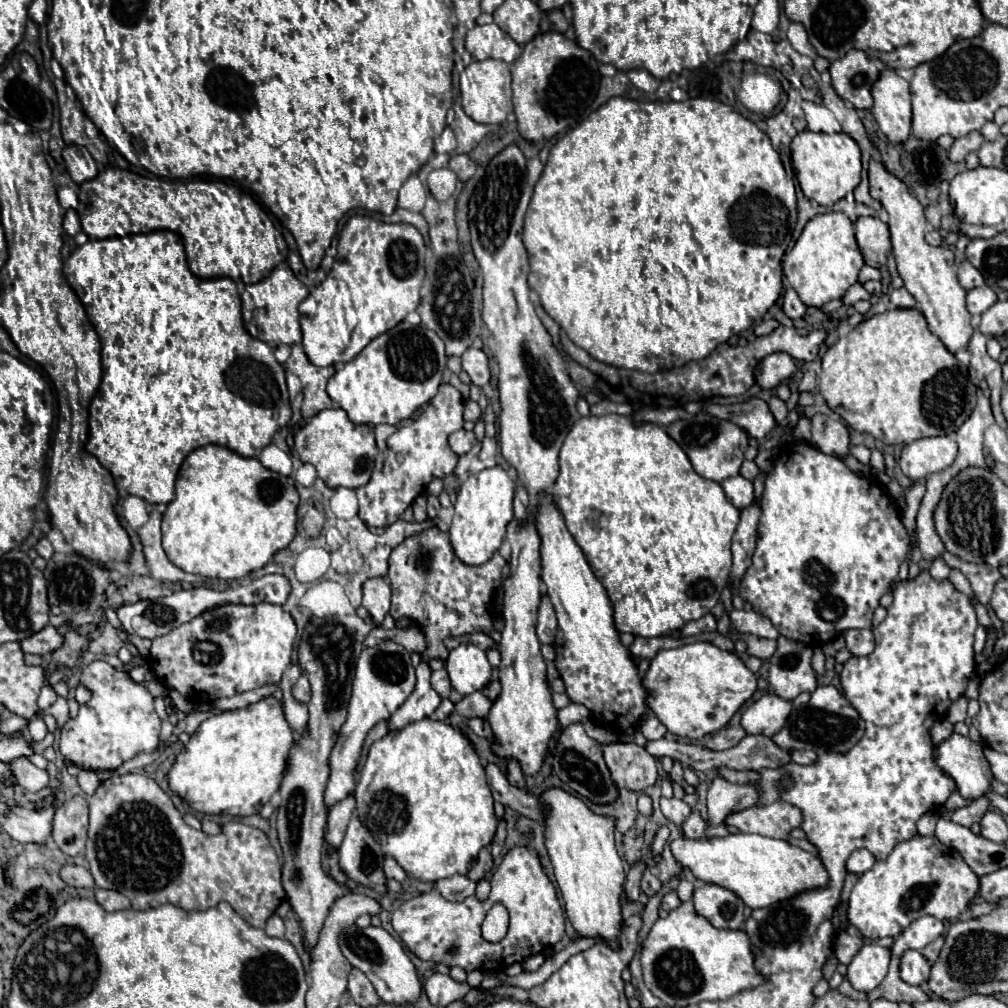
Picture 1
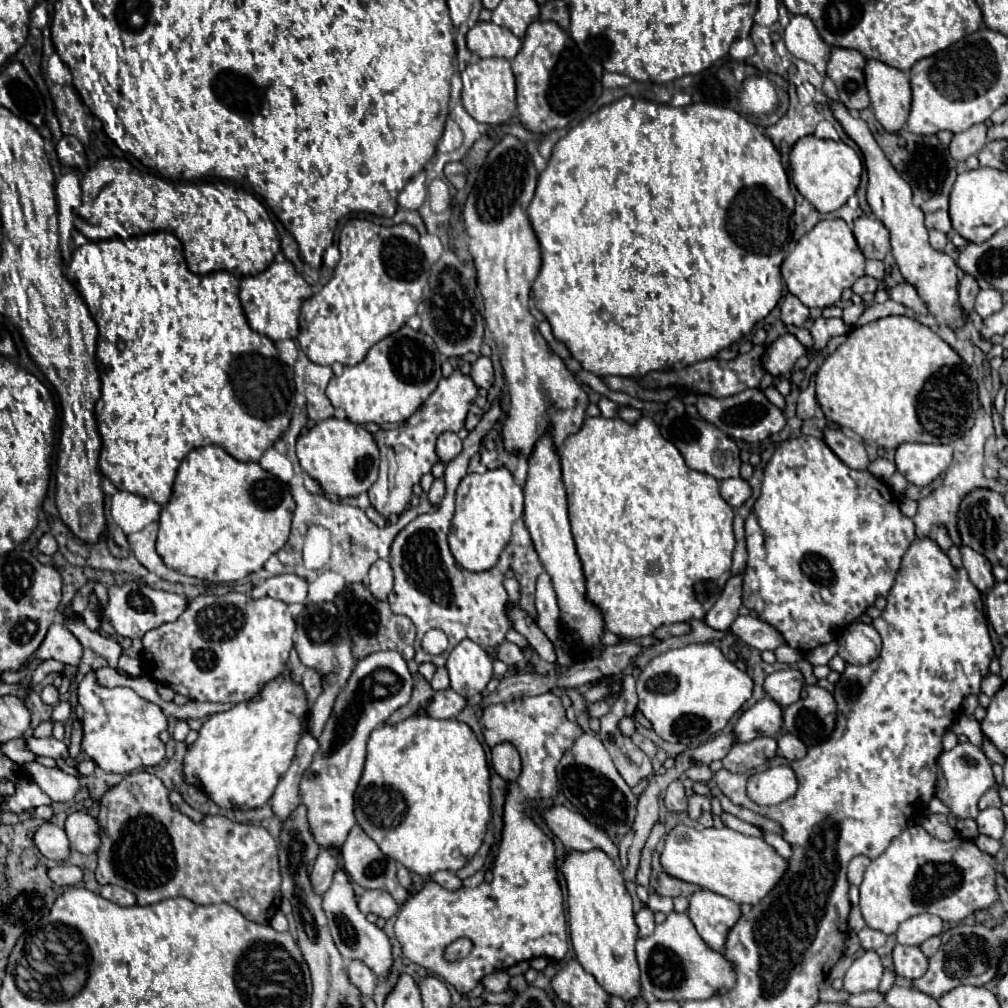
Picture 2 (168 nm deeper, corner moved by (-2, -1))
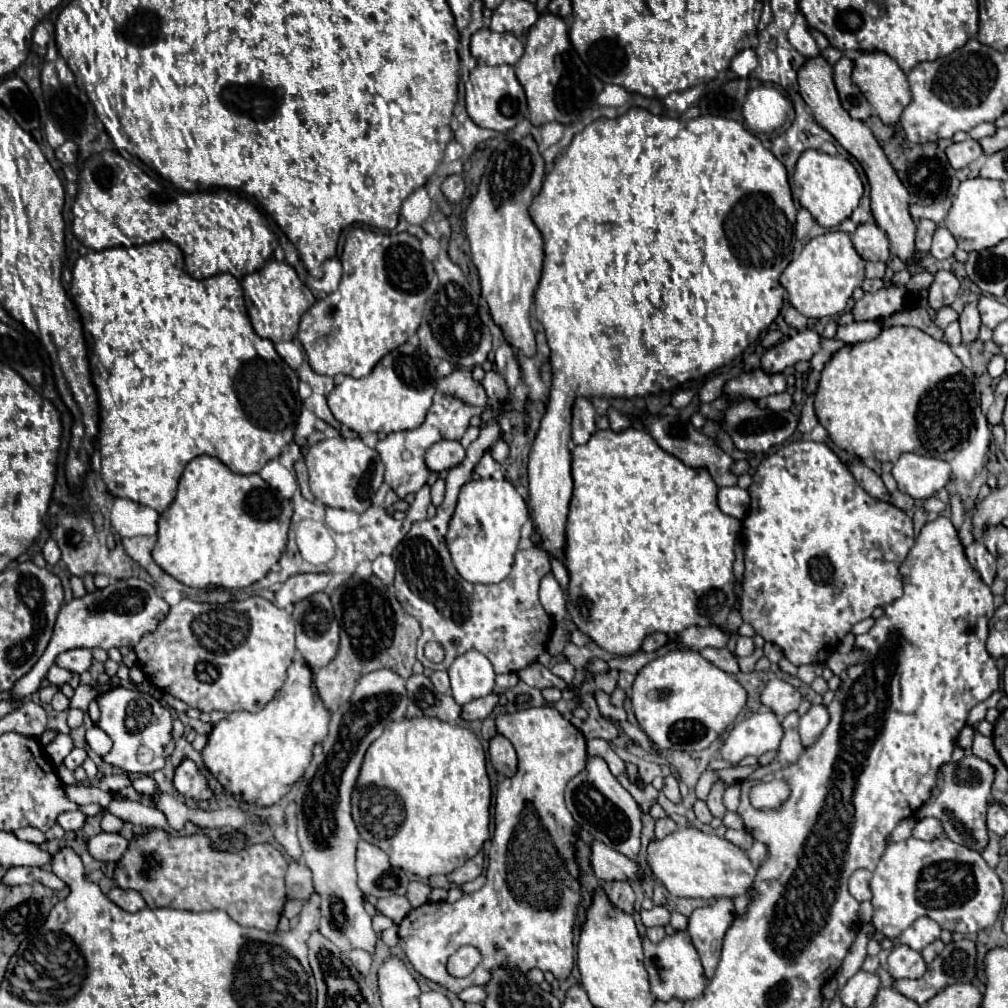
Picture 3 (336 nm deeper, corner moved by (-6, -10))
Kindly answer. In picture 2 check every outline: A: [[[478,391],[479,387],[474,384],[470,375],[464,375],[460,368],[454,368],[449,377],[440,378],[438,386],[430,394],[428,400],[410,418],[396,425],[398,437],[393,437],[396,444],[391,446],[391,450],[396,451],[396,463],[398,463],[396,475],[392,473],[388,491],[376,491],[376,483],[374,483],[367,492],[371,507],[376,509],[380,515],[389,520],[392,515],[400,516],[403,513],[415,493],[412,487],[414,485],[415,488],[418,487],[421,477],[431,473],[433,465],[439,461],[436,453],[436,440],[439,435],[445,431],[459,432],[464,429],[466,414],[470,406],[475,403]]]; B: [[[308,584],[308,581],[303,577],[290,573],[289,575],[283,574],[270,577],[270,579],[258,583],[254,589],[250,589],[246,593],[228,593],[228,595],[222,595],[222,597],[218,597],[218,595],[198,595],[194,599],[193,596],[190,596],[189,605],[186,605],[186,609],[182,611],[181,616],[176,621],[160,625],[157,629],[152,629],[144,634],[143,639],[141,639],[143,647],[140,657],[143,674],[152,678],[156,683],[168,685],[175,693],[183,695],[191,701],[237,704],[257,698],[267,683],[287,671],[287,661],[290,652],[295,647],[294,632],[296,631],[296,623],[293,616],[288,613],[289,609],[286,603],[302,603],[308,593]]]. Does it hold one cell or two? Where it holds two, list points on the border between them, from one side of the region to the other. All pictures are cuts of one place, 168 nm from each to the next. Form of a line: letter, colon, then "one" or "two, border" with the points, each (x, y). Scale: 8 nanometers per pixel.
A: one
B: two, border (249, 592), (254, 598), (271, 596), (285, 603)

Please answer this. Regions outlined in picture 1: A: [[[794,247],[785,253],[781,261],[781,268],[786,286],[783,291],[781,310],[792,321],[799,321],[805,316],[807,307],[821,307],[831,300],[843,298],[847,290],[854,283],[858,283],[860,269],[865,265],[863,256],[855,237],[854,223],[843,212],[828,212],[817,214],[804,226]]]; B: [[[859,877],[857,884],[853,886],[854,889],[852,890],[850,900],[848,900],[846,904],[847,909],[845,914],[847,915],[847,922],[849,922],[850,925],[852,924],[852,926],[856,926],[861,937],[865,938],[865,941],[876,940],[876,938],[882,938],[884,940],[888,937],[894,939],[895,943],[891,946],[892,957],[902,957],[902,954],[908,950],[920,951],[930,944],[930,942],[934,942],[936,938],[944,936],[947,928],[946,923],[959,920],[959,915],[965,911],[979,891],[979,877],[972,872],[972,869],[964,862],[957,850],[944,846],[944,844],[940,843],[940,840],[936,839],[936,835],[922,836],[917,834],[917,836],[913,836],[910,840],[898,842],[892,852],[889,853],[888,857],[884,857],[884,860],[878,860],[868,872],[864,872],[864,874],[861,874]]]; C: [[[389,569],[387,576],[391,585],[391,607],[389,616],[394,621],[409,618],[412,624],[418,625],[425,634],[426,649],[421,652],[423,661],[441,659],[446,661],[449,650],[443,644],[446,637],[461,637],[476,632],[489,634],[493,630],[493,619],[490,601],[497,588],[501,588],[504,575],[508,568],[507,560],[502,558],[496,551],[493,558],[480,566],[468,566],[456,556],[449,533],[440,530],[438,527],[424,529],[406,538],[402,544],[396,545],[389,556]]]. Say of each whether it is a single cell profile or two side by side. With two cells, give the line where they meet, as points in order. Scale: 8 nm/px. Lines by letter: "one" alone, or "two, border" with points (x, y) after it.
A: two, border (786, 285), (788, 284), (795, 291), (806, 307)
B: two, border (946, 922), (937, 919), (933, 915), (922, 915), (914, 919), (895, 939)
C: one

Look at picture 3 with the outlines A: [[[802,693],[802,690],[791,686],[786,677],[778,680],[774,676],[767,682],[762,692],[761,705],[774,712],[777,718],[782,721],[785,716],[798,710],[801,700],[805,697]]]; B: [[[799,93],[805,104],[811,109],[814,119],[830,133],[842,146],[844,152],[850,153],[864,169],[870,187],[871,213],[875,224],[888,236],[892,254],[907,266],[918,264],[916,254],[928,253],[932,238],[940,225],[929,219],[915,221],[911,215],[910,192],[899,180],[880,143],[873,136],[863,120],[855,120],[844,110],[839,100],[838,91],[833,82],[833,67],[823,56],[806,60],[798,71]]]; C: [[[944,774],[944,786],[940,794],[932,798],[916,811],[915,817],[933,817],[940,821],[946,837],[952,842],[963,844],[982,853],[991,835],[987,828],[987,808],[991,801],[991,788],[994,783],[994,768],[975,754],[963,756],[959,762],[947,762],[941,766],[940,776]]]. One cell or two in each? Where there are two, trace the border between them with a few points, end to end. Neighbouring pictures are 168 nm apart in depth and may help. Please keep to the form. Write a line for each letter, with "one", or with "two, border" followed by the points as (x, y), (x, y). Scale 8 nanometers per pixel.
A: one
B: two, border (917, 221), (914, 244), (919, 251)
C: one

